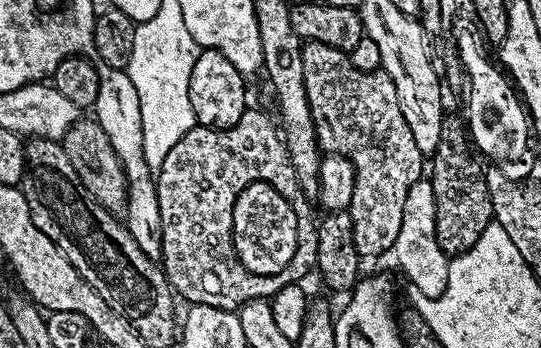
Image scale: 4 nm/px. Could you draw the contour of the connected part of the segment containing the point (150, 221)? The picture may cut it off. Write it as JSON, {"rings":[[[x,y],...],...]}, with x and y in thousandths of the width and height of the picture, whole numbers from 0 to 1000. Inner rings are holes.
{"rings":[[[192,184],[181,187],[185,216],[185,273],[177,273],[172,333],[192,365],[207,428],[222,457],[233,506],[233,609],[229,644],[233,661],[251,687],[251,710],[274,733],[274,744],[299,747],[299,644],[296,641],[296,572],[287,500],[274,457],[266,457],[266,365],[259,342],[259,273],[244,250],[244,227],[231,198],[209,198]]]}

